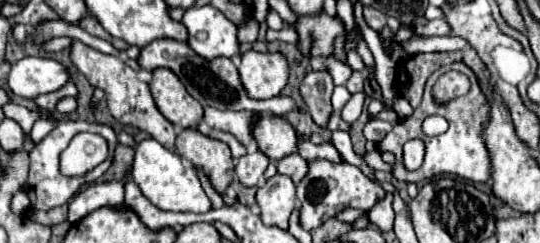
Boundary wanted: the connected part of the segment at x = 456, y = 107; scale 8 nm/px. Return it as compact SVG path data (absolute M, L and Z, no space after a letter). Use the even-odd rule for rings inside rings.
M453 63L453 65L447 65L447 67L441 67L437 69L427 81L427 85L433 85L431 81L437 81L439 75L443 75L445 71L459 71L463 75L469 77L471 81L471 89L467 95L463 97L457 97L455 101L447 103L447 105L437 105L433 101L433 97L423 97L421 105L415 109L415 113L409 117L409 119L403 119L399 123L395 123L393 131L377 145L379 151L389 151L395 155L395 163L393 163L393 169L391 169L391 175L397 179L397 181L405 181L405 183L419 183L423 179L433 179L437 175L457 175L461 179L467 179L467 181L473 181L473 183L485 183L489 181L491 177L491 163L489 163L489 153L483 145L483 139L481 139L481 131L485 129L487 121L489 121L489 105L487 105L487 99L485 95L481 93L479 89L479 83L477 83L477 77L475 73L465 67L463 63ZM429 115L441 115L449 121L449 129L443 133L443 135L437 135L437 137L427 137L423 135L421 131L421 123L425 117ZM409 139L421 139L425 143L425 159L423 159L423 165L417 169L417 171L407 171L401 163L401 149L405 145L405 141Z

